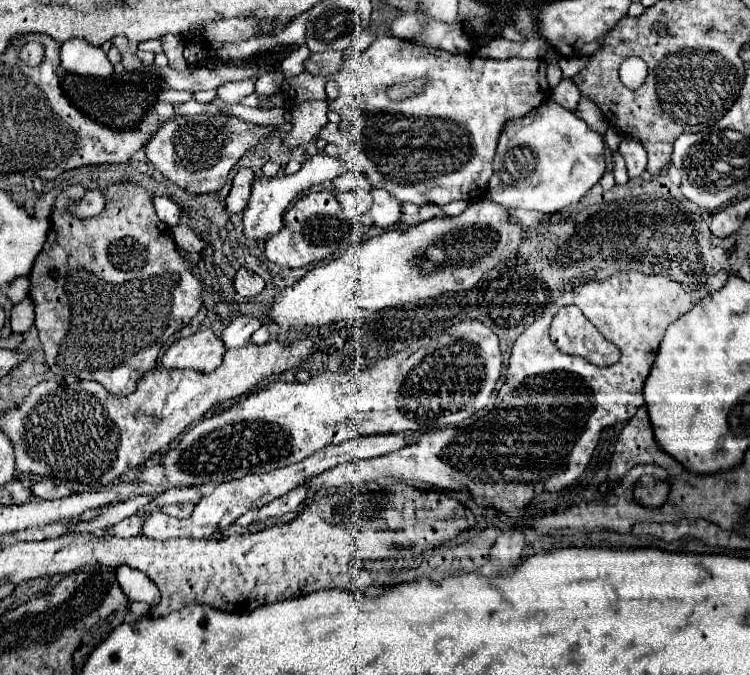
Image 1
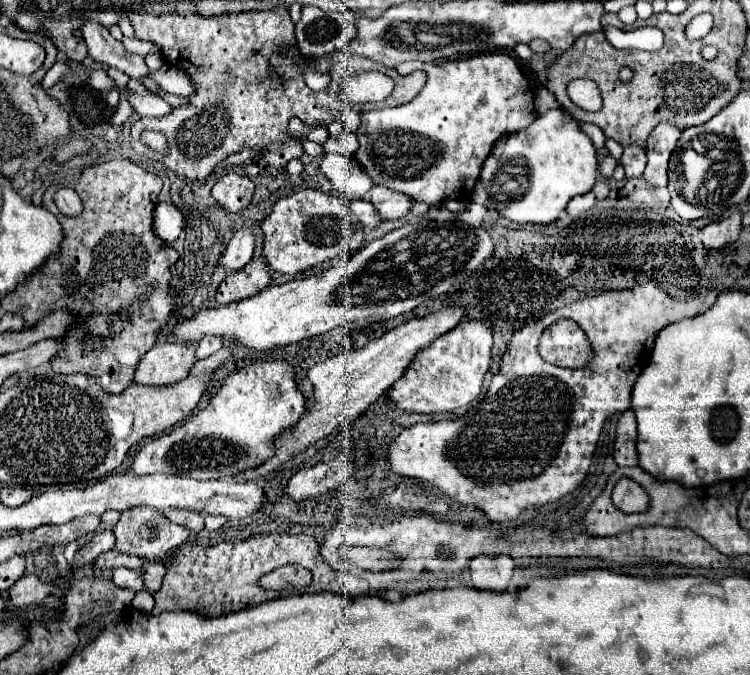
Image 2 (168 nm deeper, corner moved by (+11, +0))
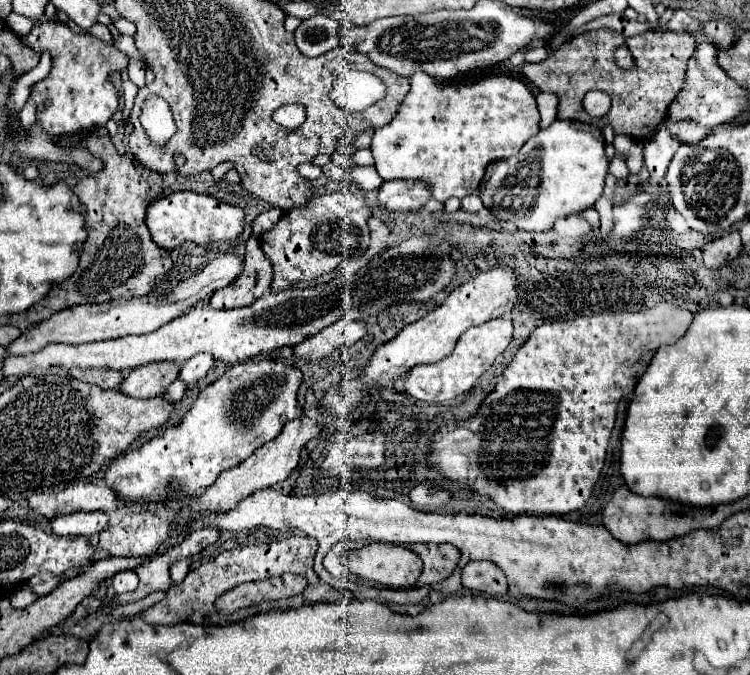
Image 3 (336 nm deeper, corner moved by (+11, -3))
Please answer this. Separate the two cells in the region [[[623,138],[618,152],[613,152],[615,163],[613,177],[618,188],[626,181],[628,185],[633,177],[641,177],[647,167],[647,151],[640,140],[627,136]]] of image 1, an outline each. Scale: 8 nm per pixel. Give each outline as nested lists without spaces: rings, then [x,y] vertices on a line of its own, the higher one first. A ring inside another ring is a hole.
[[[624,136],[618,152],[627,166],[629,178],[641,177],[647,167],[647,151],[639,139]]]
[[[613,152],[614,155],[614,169],[613,169],[613,177],[615,179],[615,183],[616,183],[616,187],[620,188],[620,185],[624,185],[624,183],[626,183],[627,181],[627,185],[628,183],[630,183],[630,178],[627,172],[627,166],[626,163],[624,162],[624,159],[622,157],[622,155],[620,155],[620,152]]]

